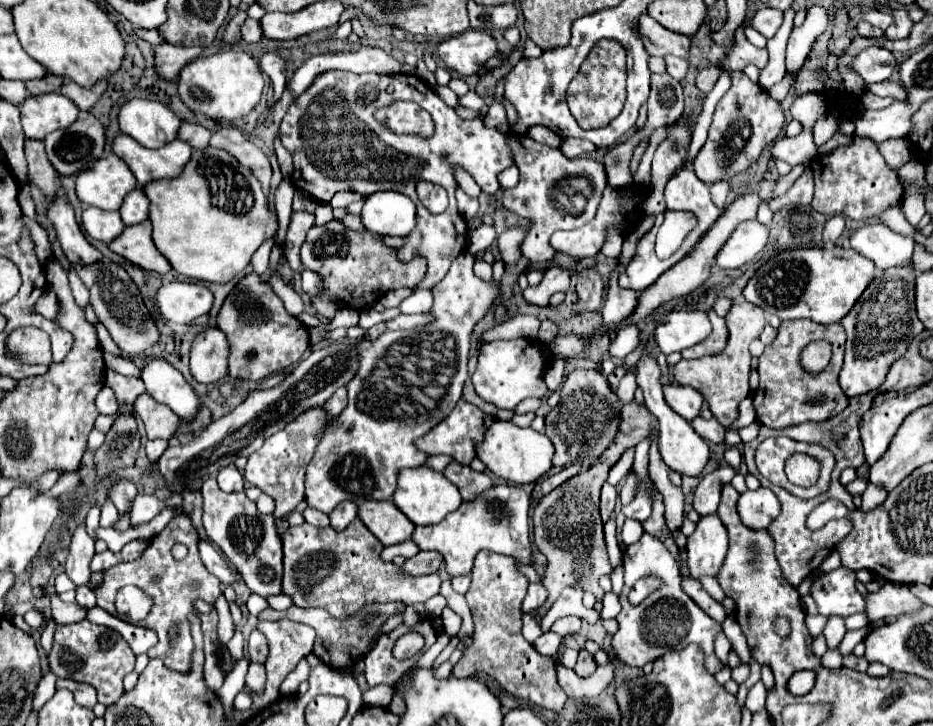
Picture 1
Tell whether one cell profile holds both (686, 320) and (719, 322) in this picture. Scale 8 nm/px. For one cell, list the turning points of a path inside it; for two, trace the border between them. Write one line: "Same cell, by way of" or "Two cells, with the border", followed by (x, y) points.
Two cells, with the border (681, 352), (683, 349), (694, 347), (697, 343), (703, 341), (704, 338), (707, 338), (707, 335), (711, 332), (712, 325), (708, 320), (706, 311)

